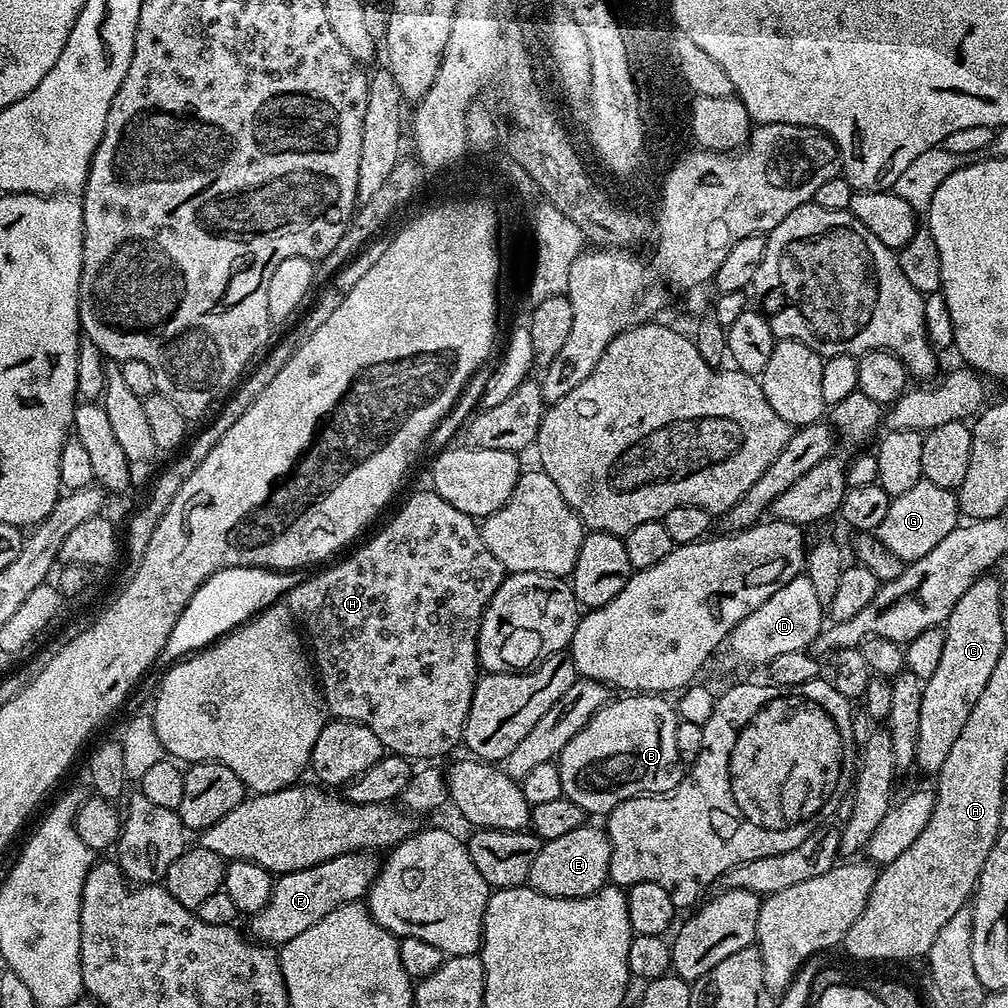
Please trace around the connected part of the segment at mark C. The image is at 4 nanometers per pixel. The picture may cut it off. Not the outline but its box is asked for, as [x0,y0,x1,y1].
[914,574,1006,773]

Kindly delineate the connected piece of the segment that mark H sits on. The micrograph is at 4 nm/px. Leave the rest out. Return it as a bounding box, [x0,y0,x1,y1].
[286,490,506,762]

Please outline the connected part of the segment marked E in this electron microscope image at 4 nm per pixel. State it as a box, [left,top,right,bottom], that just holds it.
[527,822,610,898]

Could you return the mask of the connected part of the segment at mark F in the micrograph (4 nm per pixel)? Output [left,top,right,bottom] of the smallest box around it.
[251,850,381,946]

